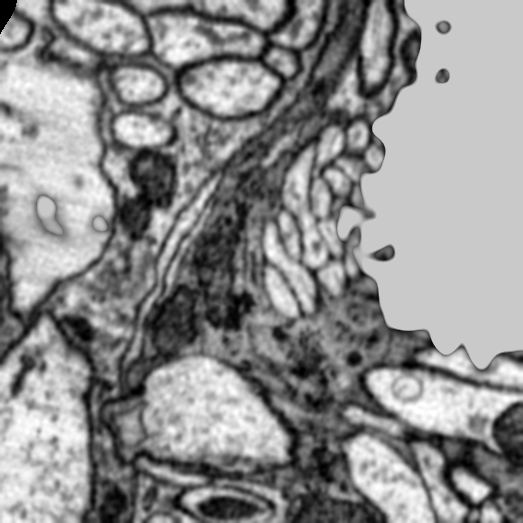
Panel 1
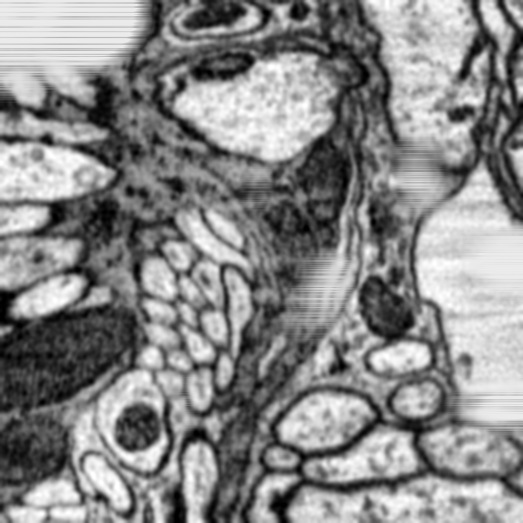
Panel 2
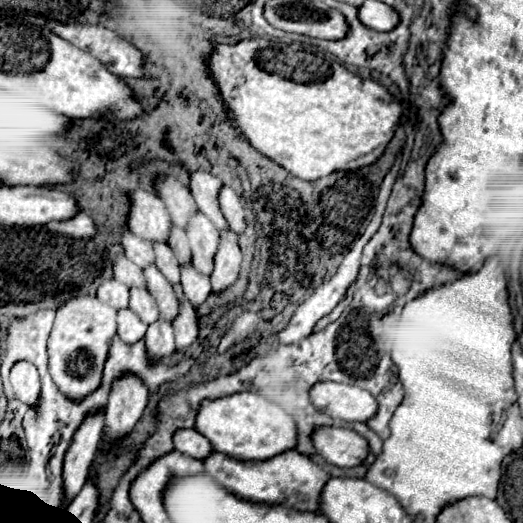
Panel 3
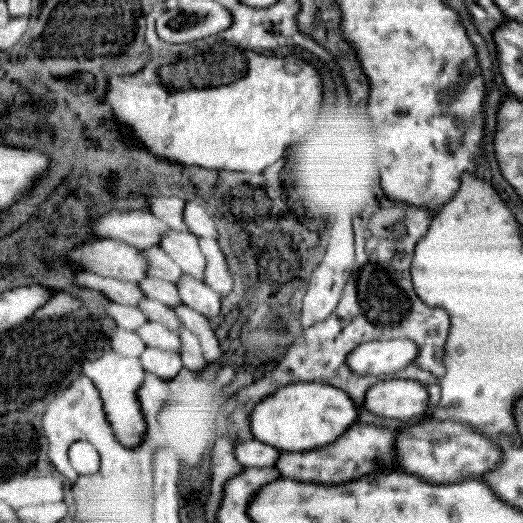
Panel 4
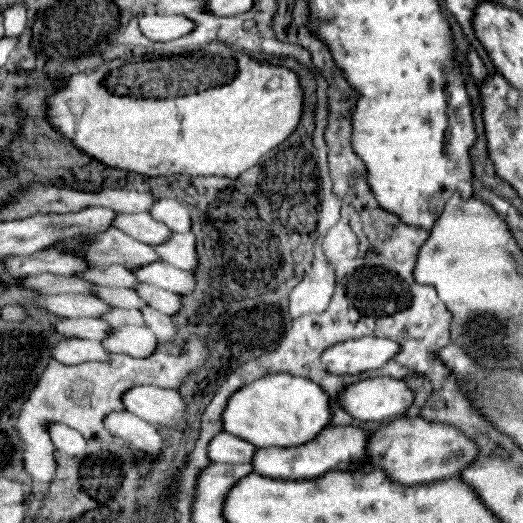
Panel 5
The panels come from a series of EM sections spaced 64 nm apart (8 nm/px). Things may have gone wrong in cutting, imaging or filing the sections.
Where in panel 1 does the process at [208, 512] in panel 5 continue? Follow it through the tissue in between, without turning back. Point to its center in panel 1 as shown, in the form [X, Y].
[302, 28]

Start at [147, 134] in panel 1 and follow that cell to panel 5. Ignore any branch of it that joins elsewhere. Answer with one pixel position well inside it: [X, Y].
[358, 356]

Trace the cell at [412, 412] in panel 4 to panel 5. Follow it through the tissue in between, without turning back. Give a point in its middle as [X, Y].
[379, 400]

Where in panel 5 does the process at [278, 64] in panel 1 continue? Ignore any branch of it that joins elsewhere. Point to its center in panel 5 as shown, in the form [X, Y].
[225, 448]

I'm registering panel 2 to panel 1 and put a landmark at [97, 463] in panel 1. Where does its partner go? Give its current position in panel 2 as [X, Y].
[369, 25]

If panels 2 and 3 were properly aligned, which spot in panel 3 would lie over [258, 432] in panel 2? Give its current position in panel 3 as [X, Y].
[191, 417]

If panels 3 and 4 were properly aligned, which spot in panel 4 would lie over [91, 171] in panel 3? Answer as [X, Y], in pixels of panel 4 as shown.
[69, 246]

